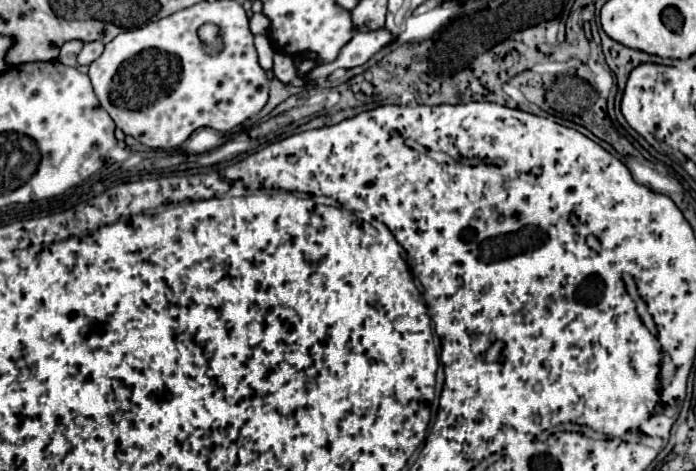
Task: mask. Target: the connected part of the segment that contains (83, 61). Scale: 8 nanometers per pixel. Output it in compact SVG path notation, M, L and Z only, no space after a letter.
M100 41L85 43L81 52L77 56L78 65L89 65L97 59L103 52L104 44Z

